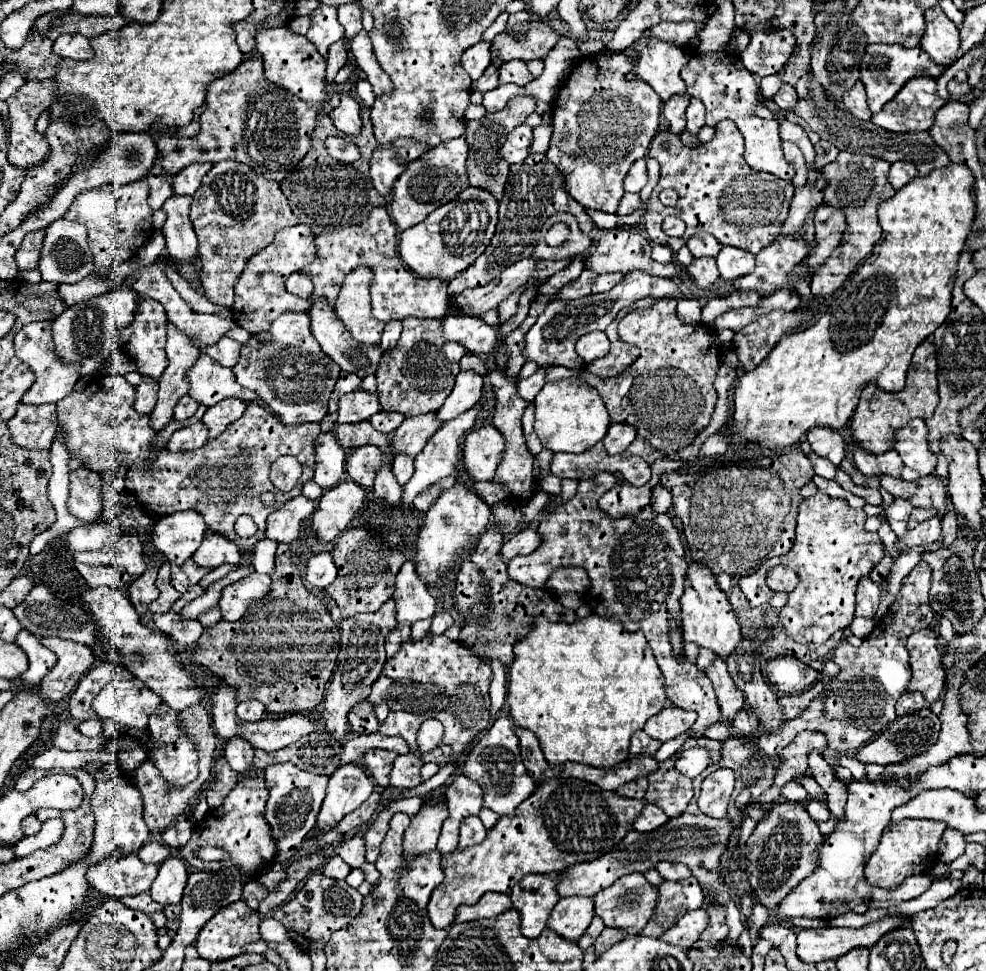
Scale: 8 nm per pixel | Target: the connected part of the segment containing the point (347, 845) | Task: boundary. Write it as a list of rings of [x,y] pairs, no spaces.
[[[358,837],[352,839],[344,839],[340,845],[338,855],[350,865],[350,867],[360,867],[366,859],[364,859],[364,841]]]

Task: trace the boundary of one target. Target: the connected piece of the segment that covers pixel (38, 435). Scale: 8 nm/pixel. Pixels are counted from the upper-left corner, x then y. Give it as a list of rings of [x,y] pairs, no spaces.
[[[18,405],[16,415],[8,421],[8,429],[10,429],[10,437],[16,445],[24,447],[24,449],[50,449],[54,435],[56,435],[56,405]]]

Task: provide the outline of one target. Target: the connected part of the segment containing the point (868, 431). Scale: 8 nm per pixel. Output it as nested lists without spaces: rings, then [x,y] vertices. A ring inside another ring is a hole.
[[[930,341],[920,343],[914,351],[910,365],[930,365],[930,369],[910,367],[908,377],[906,377],[906,387],[900,393],[886,393],[878,389],[876,385],[868,385],[860,395],[858,409],[852,417],[852,437],[862,449],[866,449],[872,455],[880,455],[880,453],[886,453],[888,449],[894,449],[896,445],[894,433],[906,427],[914,417],[930,419],[934,415],[934,409],[938,405],[938,379],[936,379],[938,365],[936,365],[934,345]]]

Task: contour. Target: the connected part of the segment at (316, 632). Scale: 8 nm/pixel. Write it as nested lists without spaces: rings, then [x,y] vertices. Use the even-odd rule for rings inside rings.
[[[274,573],[272,589],[266,599],[262,597],[260,601],[254,601],[246,615],[234,623],[220,621],[218,625],[204,629],[192,653],[196,663],[212,669],[236,691],[236,701],[258,699],[264,703],[266,711],[286,715],[312,711],[324,699],[326,685],[330,683],[336,665],[338,645],[338,627],[332,623],[328,609],[304,587],[302,577],[282,577]]]

